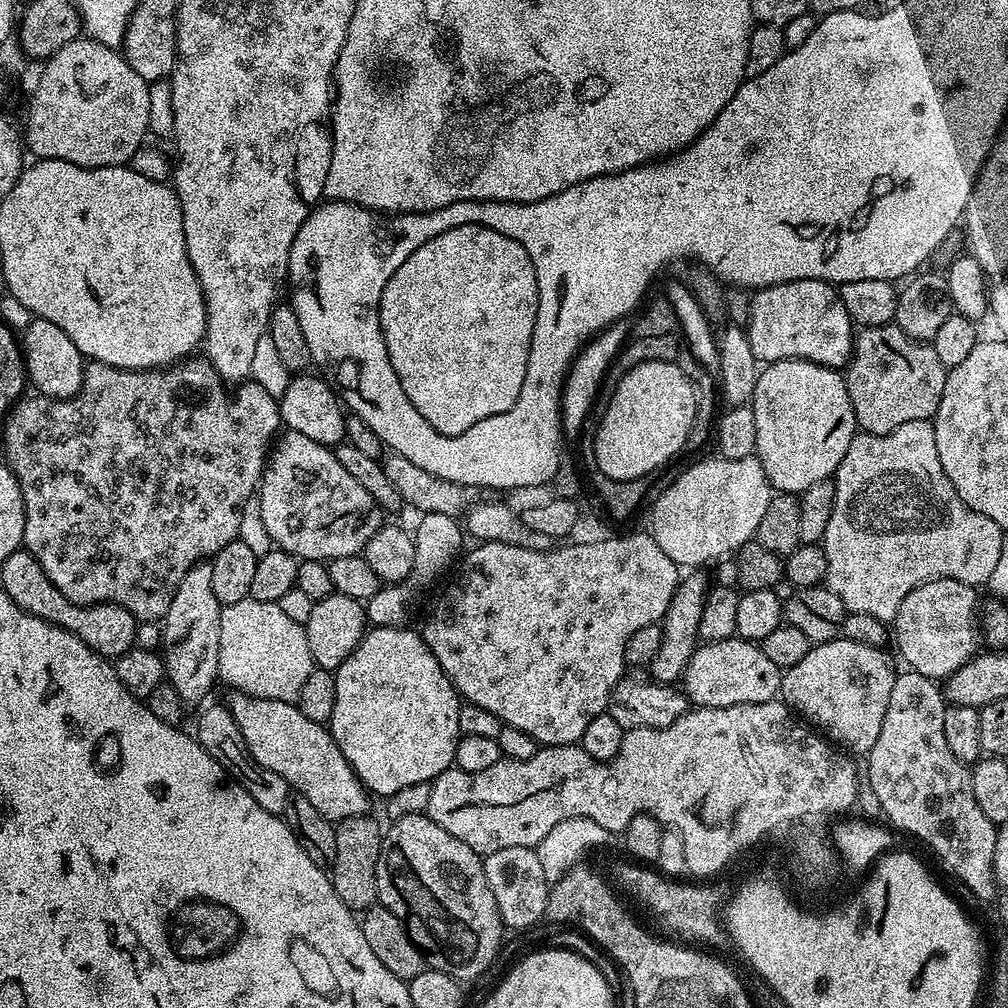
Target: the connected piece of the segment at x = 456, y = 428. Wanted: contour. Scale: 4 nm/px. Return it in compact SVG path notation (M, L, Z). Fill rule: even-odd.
M467 224L458 226L454 230L446 230L446 234L438 234L438 238L430 238L394 274L390 274L390 282L382 290L380 299L380 333L386 342L386 354L390 354L390 366L394 366L394 374L398 374L398 382L402 382L402 390L406 390L406 398L414 402L414 410L447 436L457 436L470 426L482 422L486 418L494 418L494 414L502 414L510 410L518 402L518 393L522 390L522 382L526 382L526 362L532 355L530 354L530 344L534 334L534 322L538 318L538 278L534 274L534 266L514 242L514 238L506 238L506 234L498 234L498 230L484 228L481 224Z

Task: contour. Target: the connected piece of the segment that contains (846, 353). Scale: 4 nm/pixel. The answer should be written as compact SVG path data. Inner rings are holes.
M795 280L794 282L775 284L769 288L759 289L759 291L751 297L749 320L746 325L746 335L750 342L750 350L754 350L757 361L760 362L771 362L784 359L804 359L809 360L812 363L822 364L824 367L840 370L848 364L853 355L854 325L852 319L850 318L850 314L846 314L846 306L842 306L842 298L840 297L839 291L826 280Z

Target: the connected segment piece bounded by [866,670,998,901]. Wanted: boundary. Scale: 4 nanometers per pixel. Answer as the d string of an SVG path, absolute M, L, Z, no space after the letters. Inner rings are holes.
M911 670L901 671L894 682L894 690L890 690L890 706L886 706L886 718L882 718L878 742L874 742L874 746L866 754L866 784L867 787L868 784L872 787L871 795L880 804L883 819L893 829L905 828L910 835L929 844L940 855L941 862L978 899L991 901L998 892L994 867L998 828L990 818L986 818L986 814L982 814L977 800L974 799L974 782L969 765L954 756L946 742L946 734L942 734L945 707L946 696L937 681Z

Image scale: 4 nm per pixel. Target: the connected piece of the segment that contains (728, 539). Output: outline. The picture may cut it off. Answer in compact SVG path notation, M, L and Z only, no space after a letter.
M719 454L713 456L713 460L690 465L651 501L651 536L677 566L688 570L711 560L719 561L753 539L774 495L766 471L755 455L737 460Z

